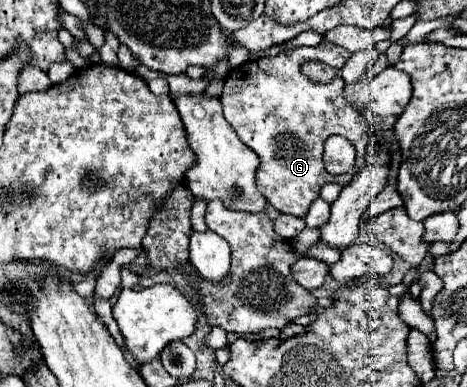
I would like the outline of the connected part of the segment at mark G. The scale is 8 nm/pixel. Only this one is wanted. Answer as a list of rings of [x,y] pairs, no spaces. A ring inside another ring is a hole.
[[[322,39],[316,47],[294,47],[278,55],[246,61],[232,69],[224,81],[220,95],[224,117],[238,137],[260,157],[256,171],[258,191],[280,213],[306,217],[322,185],[346,185],[352,181],[348,175],[334,177],[324,169],[322,147],[326,137],[344,135],[356,149],[356,173],[364,167],[368,123],[366,117],[344,99],[342,77],[336,75],[330,83],[314,83],[302,73],[306,61],[322,61],[334,69],[342,69],[348,59],[350,51]]]

